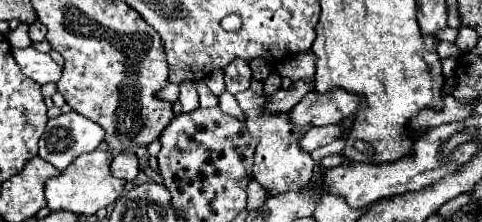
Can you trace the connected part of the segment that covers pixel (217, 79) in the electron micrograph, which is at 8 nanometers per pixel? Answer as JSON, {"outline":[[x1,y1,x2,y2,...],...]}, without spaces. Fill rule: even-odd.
{"outline":[[219,69,217,73,211,73,209,77,205,77,205,83,209,85,209,89,211,89,215,95,221,95,221,93,225,91,223,77,225,77,225,71,223,71,223,69]]}

